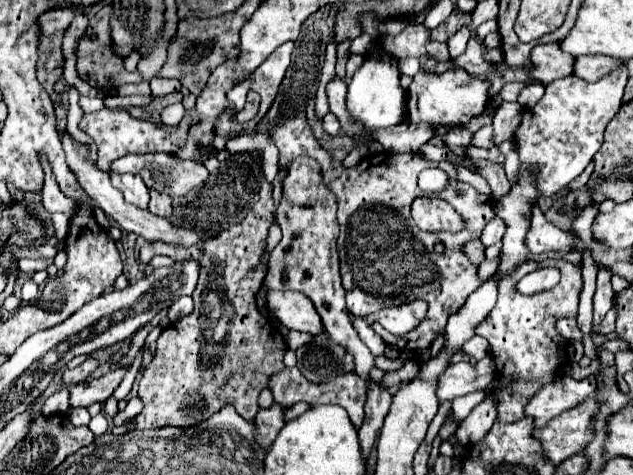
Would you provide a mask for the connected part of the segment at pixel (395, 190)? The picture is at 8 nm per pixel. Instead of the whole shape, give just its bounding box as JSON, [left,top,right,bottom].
[272,115,494,351]

